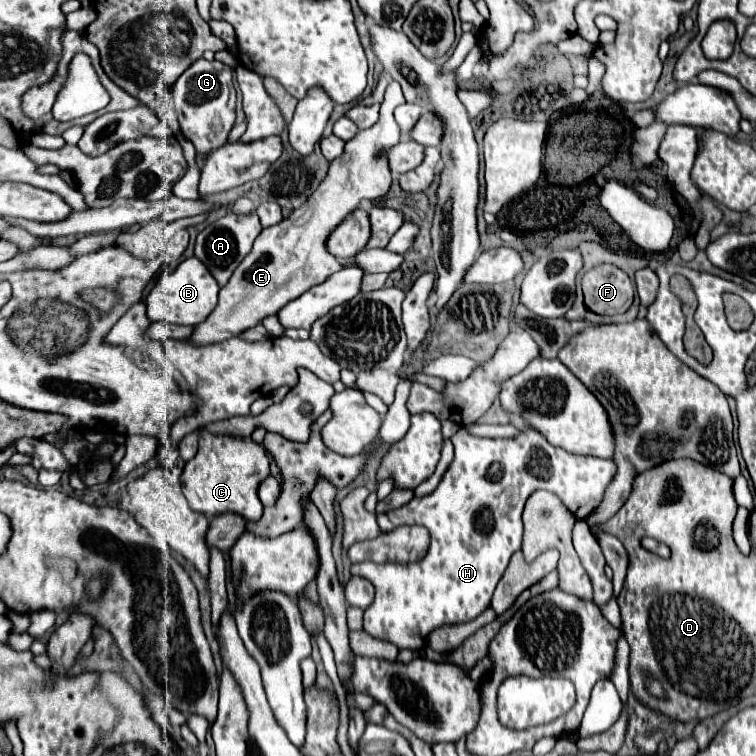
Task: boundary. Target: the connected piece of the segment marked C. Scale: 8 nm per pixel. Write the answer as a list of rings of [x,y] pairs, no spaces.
[[[200,431],[198,453],[192,457],[180,475],[182,495],[186,497],[192,511],[202,515],[236,513],[246,521],[258,521],[262,517],[262,503],[258,501],[258,483],[270,475],[270,461],[262,445],[228,435],[212,435]]]

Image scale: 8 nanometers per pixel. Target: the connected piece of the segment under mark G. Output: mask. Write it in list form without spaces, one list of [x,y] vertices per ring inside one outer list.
[[[194,61],[170,87],[170,99],[178,115],[182,133],[196,147],[198,155],[208,157],[212,151],[228,143],[228,133],[236,121],[236,91],[232,69],[220,61]]]

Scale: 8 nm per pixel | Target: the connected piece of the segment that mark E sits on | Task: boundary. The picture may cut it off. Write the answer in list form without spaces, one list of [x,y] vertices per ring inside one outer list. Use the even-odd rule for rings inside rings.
[[[392,81],[380,105],[380,119],[370,129],[358,131],[350,141],[346,141],[344,153],[330,163],[326,181],[322,181],[318,191],[310,195],[300,209],[296,209],[278,225],[264,227],[260,231],[252,245],[252,251],[234,269],[230,281],[220,289],[220,301],[216,309],[208,315],[206,321],[194,327],[192,335],[186,337],[188,343],[212,345],[236,337],[246,329],[256,327],[264,317],[278,313],[278,309],[300,297],[312,285],[326,281],[330,273],[342,269],[338,259],[326,251],[326,237],[348,213],[352,213],[360,205],[360,201],[374,201],[388,193],[392,183],[390,169],[386,165],[386,159],[376,157],[376,153],[400,141],[400,127],[394,121],[394,109],[400,103],[404,103],[400,83]]]

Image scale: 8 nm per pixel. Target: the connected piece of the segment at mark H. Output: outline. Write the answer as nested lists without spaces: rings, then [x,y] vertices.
[[[460,427],[454,437],[454,461],[444,473],[436,491],[426,497],[412,499],[408,505],[378,515],[378,527],[382,533],[396,529],[398,525],[424,525],[432,535],[430,549],[422,561],[416,565],[398,565],[398,563],[354,563],[350,567],[352,575],[368,579],[376,587],[374,603],[364,611],[364,631],[376,639],[394,643],[398,649],[422,651],[426,647],[428,635],[440,625],[468,623],[476,619],[484,609],[490,607],[492,593],[502,579],[502,573],[512,557],[522,545],[522,509],[530,493],[546,489],[556,493],[562,503],[578,519],[584,519],[598,501],[610,477],[614,477],[614,463],[600,457],[574,457],[564,449],[550,445],[534,429],[524,429],[514,439],[488,439],[474,437],[464,427]]]

